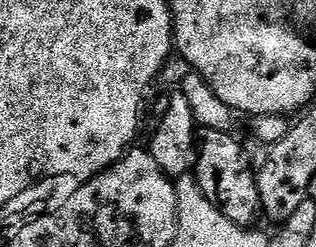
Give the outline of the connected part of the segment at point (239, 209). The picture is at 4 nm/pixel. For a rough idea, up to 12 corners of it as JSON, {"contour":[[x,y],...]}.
{"contour":[[202,129],[193,176],[230,222],[260,214],[239,139]]}

